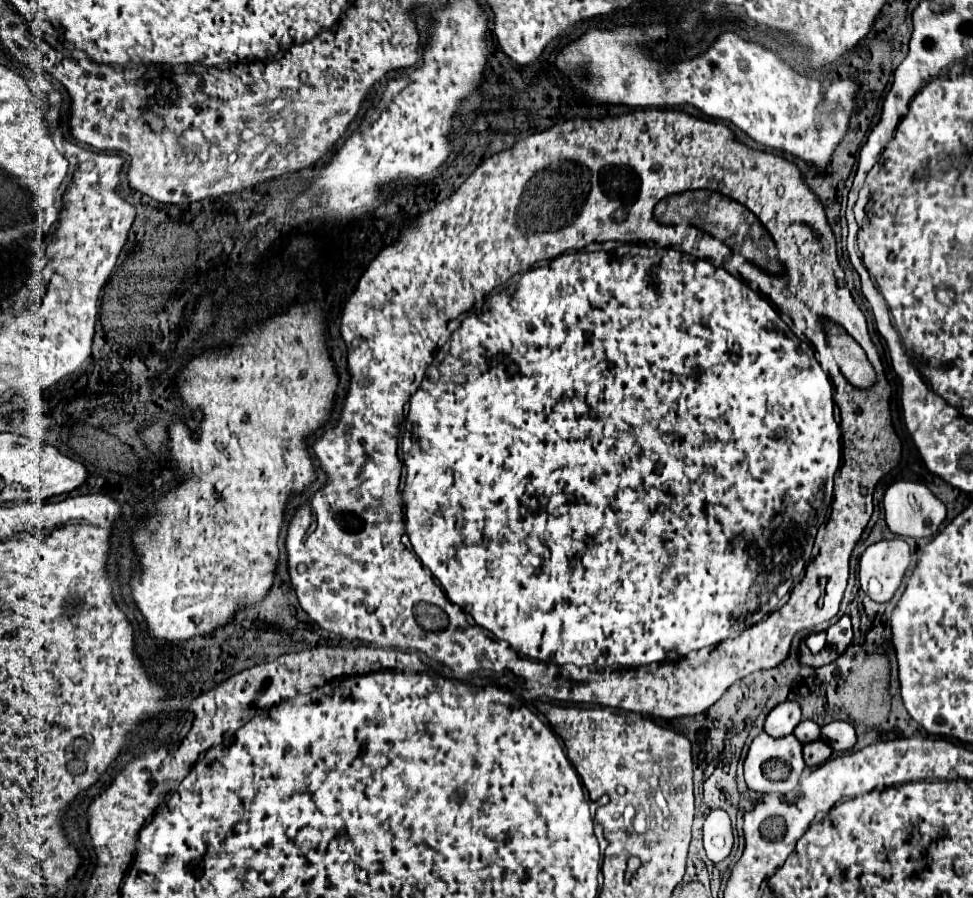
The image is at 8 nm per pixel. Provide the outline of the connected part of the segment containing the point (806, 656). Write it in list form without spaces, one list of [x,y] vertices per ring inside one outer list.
[[[843,615],[837,623],[833,623],[827,629],[827,645],[819,651],[819,653],[811,653],[807,649],[807,645],[799,645],[799,661],[801,665],[807,667],[823,667],[833,663],[851,643],[853,639],[853,631],[851,631],[851,619],[849,615]]]

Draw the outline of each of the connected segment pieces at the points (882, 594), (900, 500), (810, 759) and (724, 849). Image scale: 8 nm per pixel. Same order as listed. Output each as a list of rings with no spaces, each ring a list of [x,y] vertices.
[[[903,539],[879,541],[865,549],[859,559],[861,589],[877,603],[887,603],[909,567],[911,551]]]
[[[897,481],[893,483],[883,497],[883,509],[885,509],[885,523],[891,533],[899,537],[931,537],[937,533],[939,525],[945,521],[945,505],[921,483],[913,481]]]
[[[821,739],[811,741],[811,745],[803,745],[803,759],[809,767],[825,763],[829,759],[829,755],[831,755],[831,747],[827,743],[823,743]]]
[[[715,809],[707,815],[703,825],[703,843],[707,857],[713,863],[723,861],[733,847],[733,827],[729,821],[729,815],[723,809]]]

